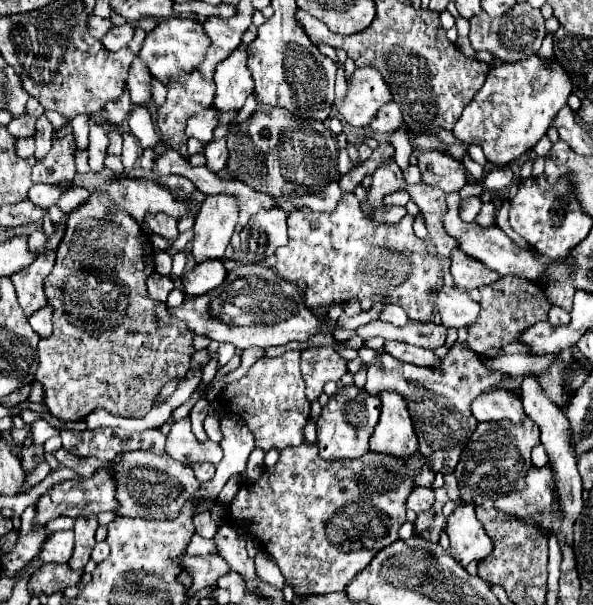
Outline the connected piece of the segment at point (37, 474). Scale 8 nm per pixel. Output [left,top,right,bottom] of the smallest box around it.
[26,463,50,487]

